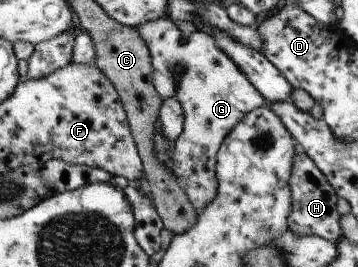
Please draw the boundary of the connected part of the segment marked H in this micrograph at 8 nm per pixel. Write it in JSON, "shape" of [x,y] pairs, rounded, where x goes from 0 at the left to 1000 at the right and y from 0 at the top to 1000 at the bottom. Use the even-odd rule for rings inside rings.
{"shape":[[[838,562],[818,610],[810,674],[818,779],[807,801],[804,858],[830,869],[832,884],[883,880],[939,914],[955,884],[953,809],[941,794],[941,727],[852,569]]]}

